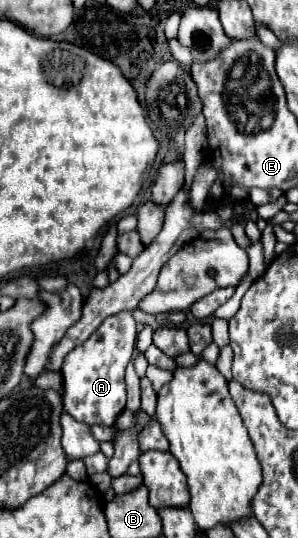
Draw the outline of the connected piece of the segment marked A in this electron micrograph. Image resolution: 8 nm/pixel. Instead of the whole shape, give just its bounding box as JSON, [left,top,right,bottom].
[63,312,137,426]

